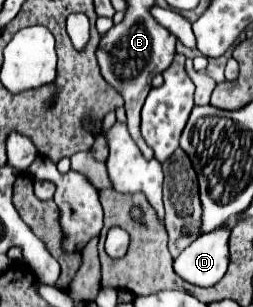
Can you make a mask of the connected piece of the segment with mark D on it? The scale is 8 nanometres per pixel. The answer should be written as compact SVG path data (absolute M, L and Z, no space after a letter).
M223 228L201 236L173 260L173 272L179 274L179 278L185 282L193 282L195 286L217 284L229 264L227 240L229 230Z

